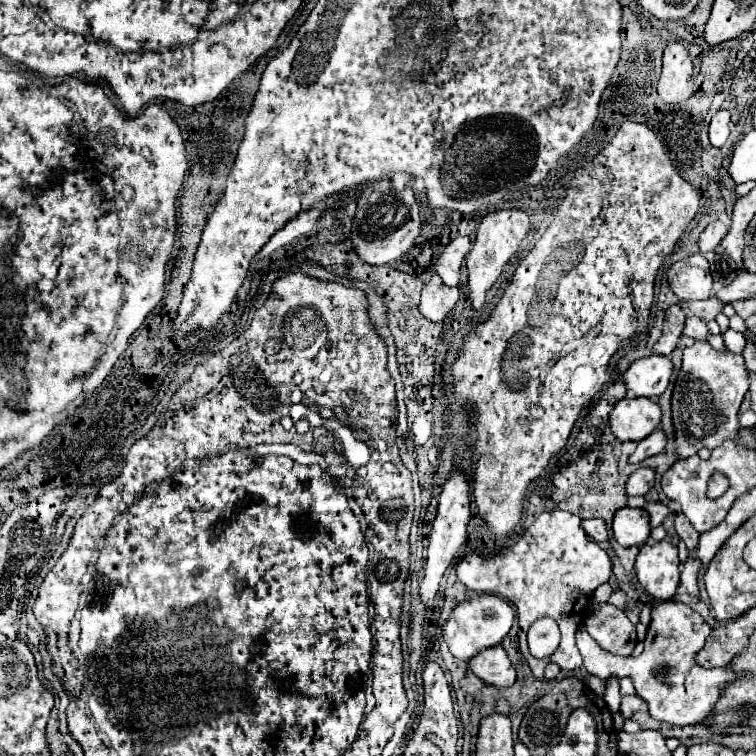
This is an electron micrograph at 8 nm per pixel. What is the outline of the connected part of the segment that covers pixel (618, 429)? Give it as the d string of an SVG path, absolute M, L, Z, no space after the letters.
M625 397L609 415L619 441L641 441L661 425L661 407L649 397Z

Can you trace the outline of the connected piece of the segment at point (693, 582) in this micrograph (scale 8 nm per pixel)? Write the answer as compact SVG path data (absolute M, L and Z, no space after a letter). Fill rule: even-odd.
M691 555L691 559L687 559L687 563L683 565L683 571L681 571L681 585L685 587L685 591L691 597L697 597L697 599L699 599L699 587L697 587L699 569L701 569L701 563Z

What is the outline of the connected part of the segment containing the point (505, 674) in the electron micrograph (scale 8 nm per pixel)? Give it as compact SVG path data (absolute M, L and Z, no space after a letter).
M503 645L497 647L489 647L481 653L477 653L477 657L473 657L473 661L469 661L469 669L483 679L487 685L493 687L511 687L517 679L517 671L513 667L513 663L509 661Z

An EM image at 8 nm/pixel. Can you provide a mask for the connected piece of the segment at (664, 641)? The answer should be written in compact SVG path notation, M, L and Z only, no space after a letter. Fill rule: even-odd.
M653 601L651 609L651 625L645 638L645 647L638 657L621 657L605 651L593 641L582 626L577 631L577 647L583 657L583 667L597 675L599 679L607 679L611 675L617 677L633 677L635 691L641 699L649 703L649 713L671 725L695 725L703 723L713 707L717 705L721 691L725 685L737 681L737 673L731 667L715 667L703 669L695 663L695 655L705 644L712 628L705 619L693 611L689 605L679 601ZM599 665L617 665L617 667L599 667Z

